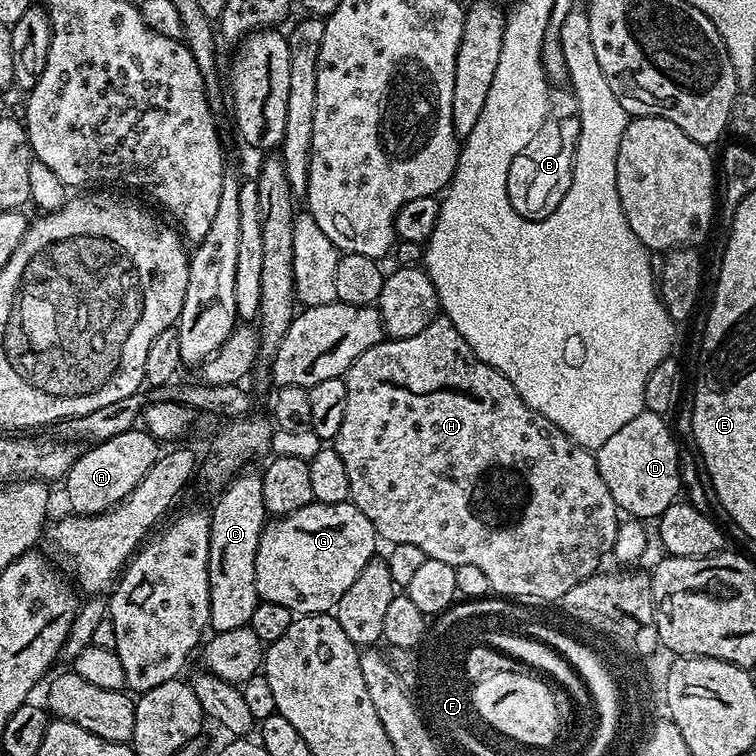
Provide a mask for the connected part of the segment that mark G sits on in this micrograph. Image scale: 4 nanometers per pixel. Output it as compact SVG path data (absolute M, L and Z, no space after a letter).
M313 502L311 504L303 504L301 508L295 512L289 512L277 524L269 523L264 531L260 533L260 545L256 550L256 595L261 601L270 600L275 604L281 604L292 609L296 614L324 614L335 605L336 598L354 582L354 578L358 578L360 571L367 566L368 561L377 555L376 543L378 537L376 535L376 527L370 522L370 518L366 518L366 514L362 514L362 510L357 508L351 502L341 502L339 504L322 504Z

